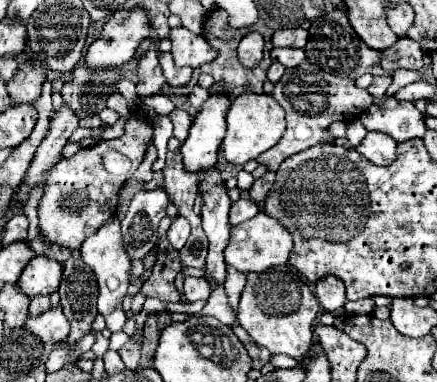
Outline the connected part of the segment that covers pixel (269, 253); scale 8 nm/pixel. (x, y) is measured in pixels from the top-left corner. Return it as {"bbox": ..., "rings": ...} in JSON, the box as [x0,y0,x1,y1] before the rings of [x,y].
{"bbox":[226,212,292,272],"rings":[[[258,212],[252,220],[246,220],[244,224],[238,224],[230,230],[230,242],[226,246],[226,264],[234,266],[238,272],[264,272],[272,266],[284,266],[288,264],[292,252],[292,236],[288,230],[274,218],[266,216],[264,212]]]}

